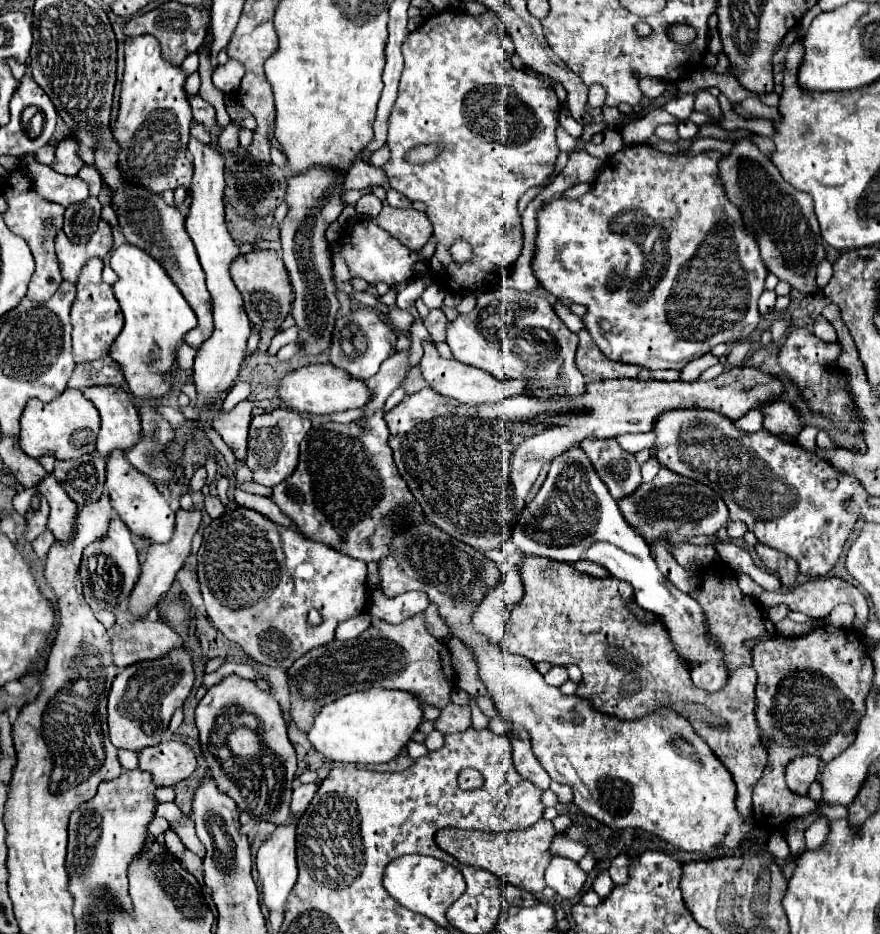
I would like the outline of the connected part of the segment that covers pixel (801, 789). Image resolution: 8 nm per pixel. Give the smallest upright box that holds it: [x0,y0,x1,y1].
[786,757,818,795]

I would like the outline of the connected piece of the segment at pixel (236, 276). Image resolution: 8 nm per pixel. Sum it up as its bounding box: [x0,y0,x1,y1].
[230,251,292,329]

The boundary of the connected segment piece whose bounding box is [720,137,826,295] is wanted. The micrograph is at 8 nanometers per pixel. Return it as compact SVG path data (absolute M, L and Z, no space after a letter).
M746 137L736 139L734 147L722 157L720 181L726 197L740 209L746 231L754 235L766 269L802 295L812 295L818 289L816 269L826 259L818 221L812 213L812 197L788 185L772 161Z

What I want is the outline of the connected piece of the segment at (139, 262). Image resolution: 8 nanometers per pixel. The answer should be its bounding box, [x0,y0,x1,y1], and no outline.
[110,243,196,473]

